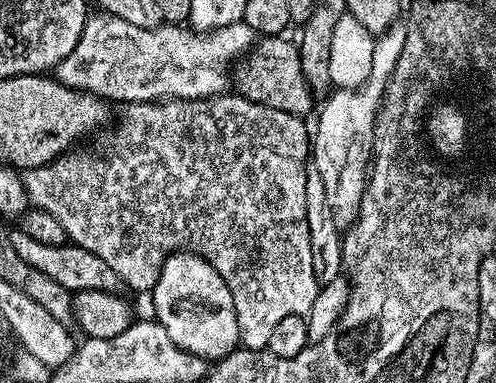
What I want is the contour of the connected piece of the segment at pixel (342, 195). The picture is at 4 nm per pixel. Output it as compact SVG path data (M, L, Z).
M402 21L386 27L383 33L375 38L373 66L369 68L365 84L361 84L356 90L336 89L326 99L328 102L324 104L315 126L313 122L313 166L321 174L326 195L329 196L329 208L333 208L335 222L340 228L350 226L359 215L359 204L369 177L369 143L373 137L375 117L379 105L383 103L383 90L387 87L387 81L391 79L397 56L401 56L406 31L407 27Z

